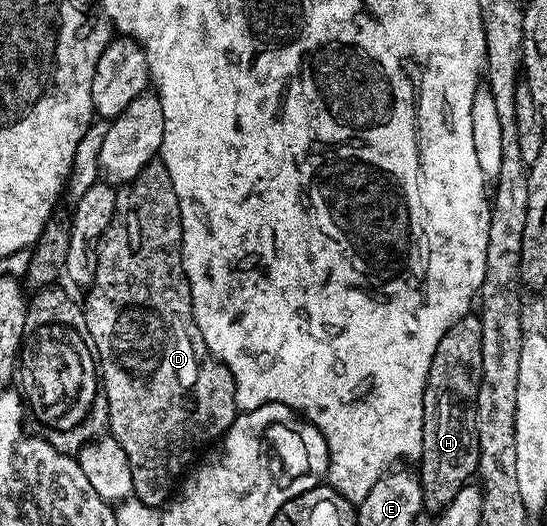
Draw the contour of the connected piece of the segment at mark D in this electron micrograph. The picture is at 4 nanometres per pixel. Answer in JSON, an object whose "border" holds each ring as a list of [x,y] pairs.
{"border":[[[159,160],[149,162],[143,168],[143,172],[139,172],[139,176],[135,176],[131,181],[124,183],[116,193],[114,216],[97,245],[98,266],[95,268],[92,285],[88,287],[89,299],[84,299],[83,309],[87,320],[87,328],[93,337],[93,348],[99,363],[99,386],[103,391],[103,397],[109,409],[107,430],[127,454],[127,461],[131,466],[131,478],[134,481],[132,497],[137,498],[144,506],[161,508],[168,503],[174,493],[175,483],[186,473],[187,467],[194,461],[193,450],[202,449],[201,451],[204,451],[210,445],[208,442],[212,438],[213,441],[220,439],[221,435],[229,429],[229,425],[237,419],[239,413],[237,401],[235,400],[235,388],[237,385],[227,367],[218,358],[213,357],[213,354],[207,348],[207,344],[203,344],[203,336],[195,324],[193,305],[191,304],[191,288],[181,263],[181,213],[179,212],[179,200],[175,196],[175,188],[171,184],[171,176],[167,176],[167,168]]]}

